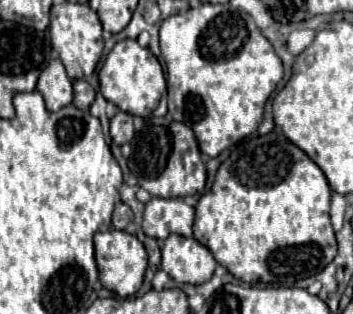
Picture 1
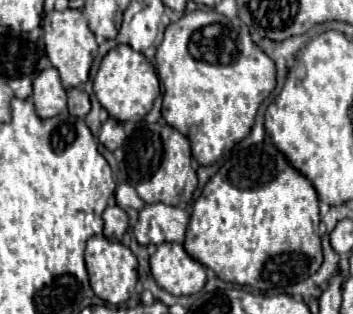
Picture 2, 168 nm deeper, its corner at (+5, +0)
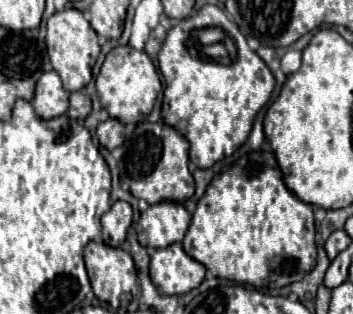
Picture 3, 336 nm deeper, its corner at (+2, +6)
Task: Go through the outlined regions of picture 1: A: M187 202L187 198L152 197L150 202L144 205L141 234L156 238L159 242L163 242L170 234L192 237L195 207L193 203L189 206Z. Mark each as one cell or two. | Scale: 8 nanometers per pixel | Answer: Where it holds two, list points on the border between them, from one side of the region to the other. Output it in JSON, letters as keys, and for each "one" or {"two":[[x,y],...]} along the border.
{"A":"one"}

